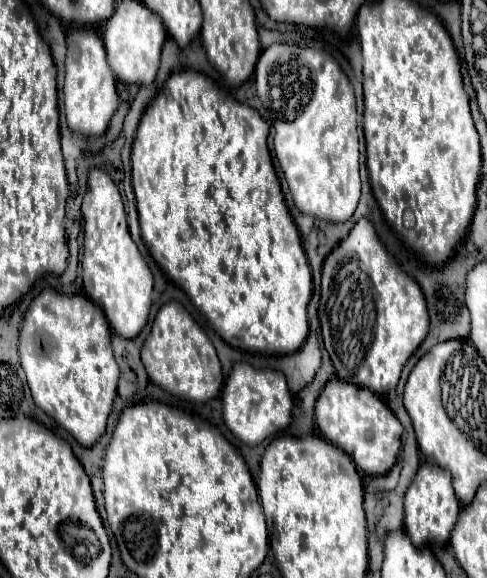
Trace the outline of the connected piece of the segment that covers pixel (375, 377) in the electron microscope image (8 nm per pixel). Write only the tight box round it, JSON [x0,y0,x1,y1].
[318,218,428,396]

